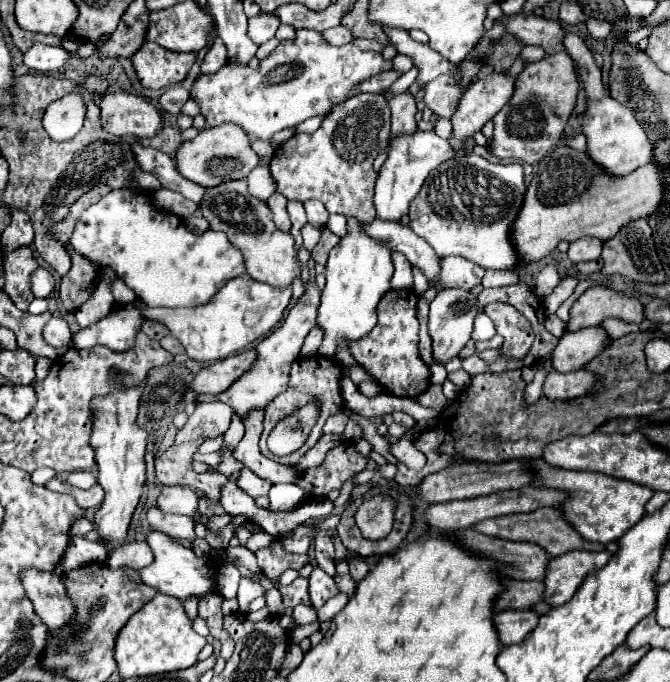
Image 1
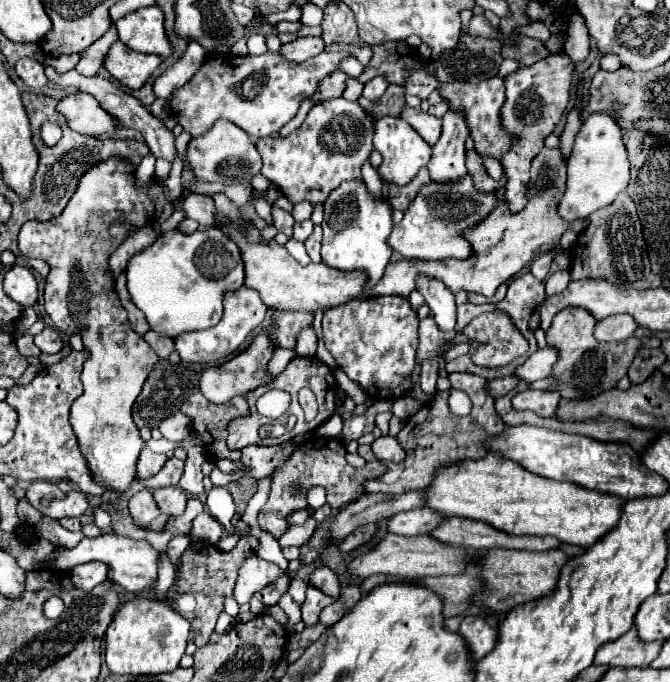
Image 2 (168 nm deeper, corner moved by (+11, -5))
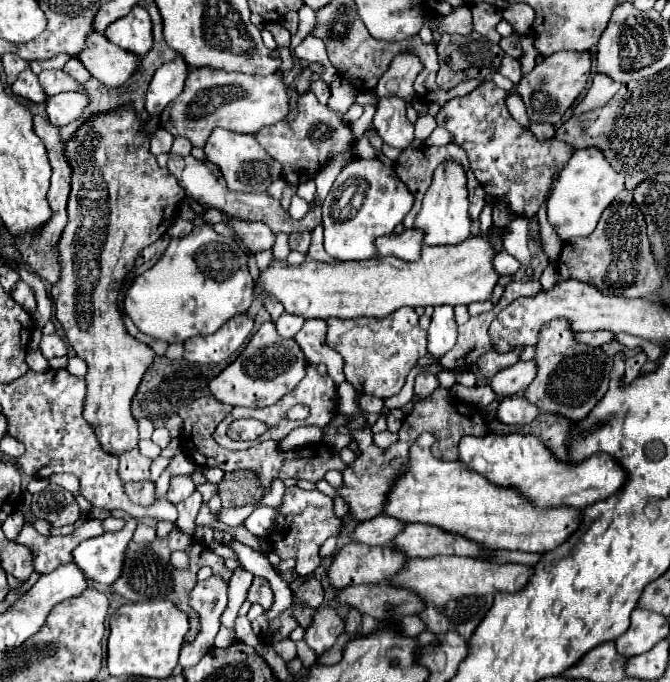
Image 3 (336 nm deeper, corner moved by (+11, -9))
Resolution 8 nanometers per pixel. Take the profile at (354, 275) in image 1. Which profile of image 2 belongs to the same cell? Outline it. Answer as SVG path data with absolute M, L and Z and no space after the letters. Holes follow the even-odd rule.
M351 179L351 181L343 181L337 189L333 189L333 193L329 193L329 197L325 199L325 219L321 223L323 227L323 249L321 249L321 257L327 265L341 269L341 271L359 271L365 269L369 273L369 285L373 281L379 281L385 265L389 263L393 251L389 249L389 245L385 243L387 235L391 233L393 227L393 207L385 197L375 197L363 179Z

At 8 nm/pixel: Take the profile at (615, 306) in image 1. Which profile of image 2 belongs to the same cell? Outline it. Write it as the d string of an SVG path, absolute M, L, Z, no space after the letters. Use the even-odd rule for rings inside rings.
M563 309L553 317L553 323L547 331L547 345L557 351L557 363L551 371L551 377L555 377L557 383L545 391L557 391L565 399L585 399L615 389L619 379L627 375L627 369L633 363L637 349L641 347L641 341L631 337L621 345L605 345L601 341L597 343L593 337L595 323L597 321L593 321L585 309Z

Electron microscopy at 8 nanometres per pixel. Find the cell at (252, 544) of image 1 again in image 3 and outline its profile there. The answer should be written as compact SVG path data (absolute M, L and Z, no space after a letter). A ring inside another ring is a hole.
M173 529L167 537L163 539L155 539L151 545L139 545L135 541L129 543L129 549L127 549L127 559L125 559L125 569L121 573L121 577L111 585L111 589L119 595L123 595L125 599L129 601L149 601L149 599L159 599L159 597L167 597L171 599L181 611L185 611L189 615L189 633L187 633L187 641L193 641L201 629L201 623L199 623L199 617L197 617L197 611L193 607L189 607L189 593L193 589L193 585L197 583L197 571L203 567L203 565L209 565L213 569L215 575L219 575L221 579L229 581L233 571L229 571L225 565L223 565L223 559L217 557L209 547L201 545L199 541L195 541L193 537L185 535L185 533L179 533L177 529ZM173 551L185 551L191 559L191 565L187 571L177 571L177 569L171 569L171 563L169 563L169 557Z

